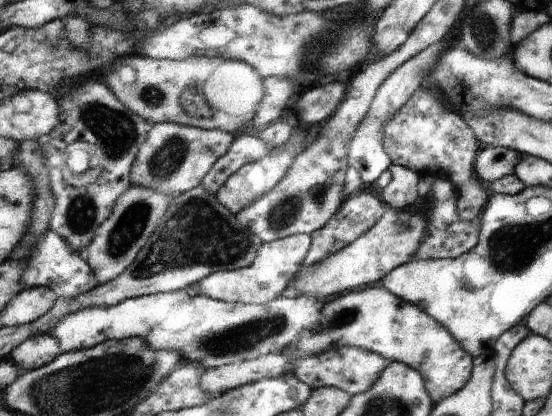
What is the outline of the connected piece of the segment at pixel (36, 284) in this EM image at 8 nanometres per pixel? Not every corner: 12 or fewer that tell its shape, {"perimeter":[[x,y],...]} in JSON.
{"perimeter":[[48,230],[34,246],[24,291],[72,298],[98,282],[83,253]]}

